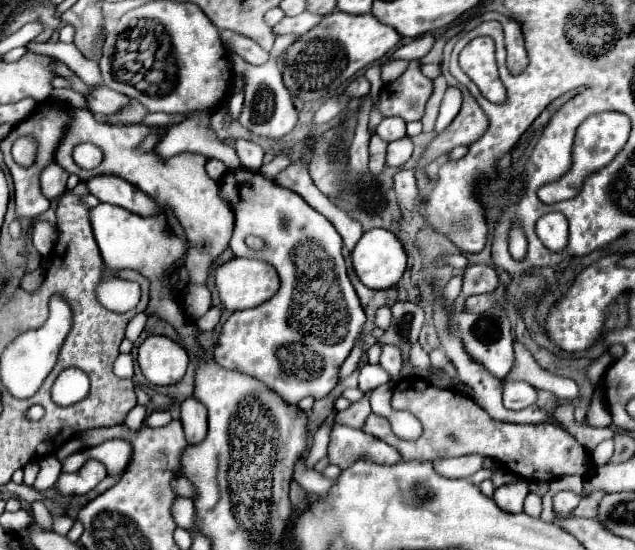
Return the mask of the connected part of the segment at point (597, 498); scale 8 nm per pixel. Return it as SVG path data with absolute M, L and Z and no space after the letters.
M593 492L589 494L585 500L581 500L581 504L573 510L573 516L577 518L595 518L597 514L597 506L601 502L601 498L605 496L605 492Z

